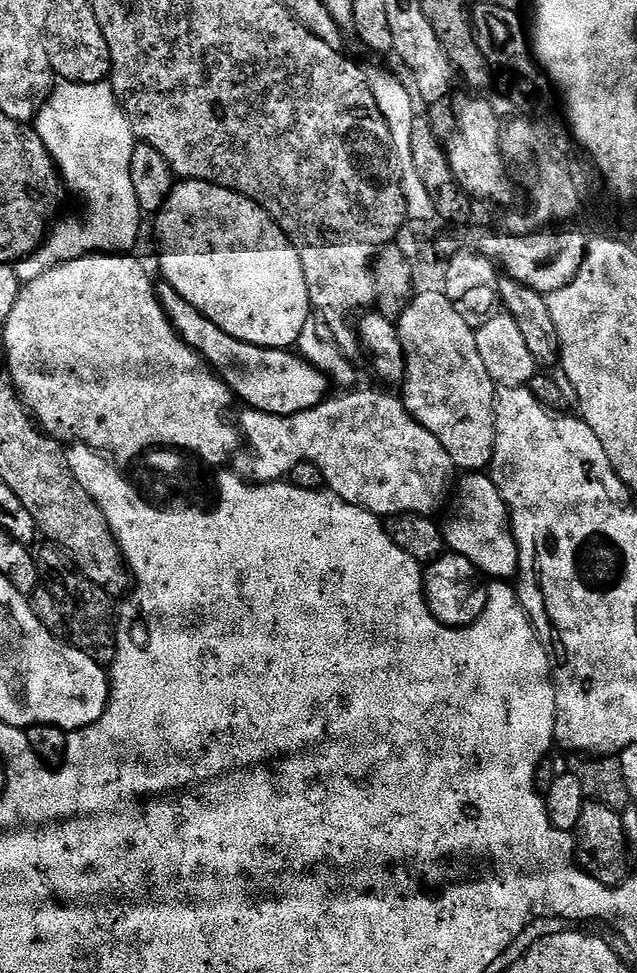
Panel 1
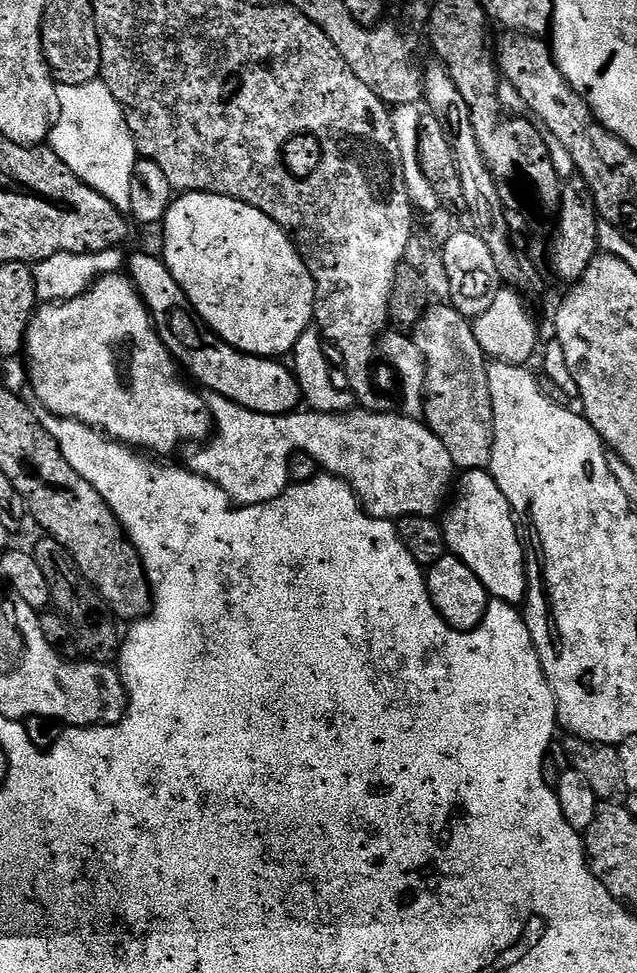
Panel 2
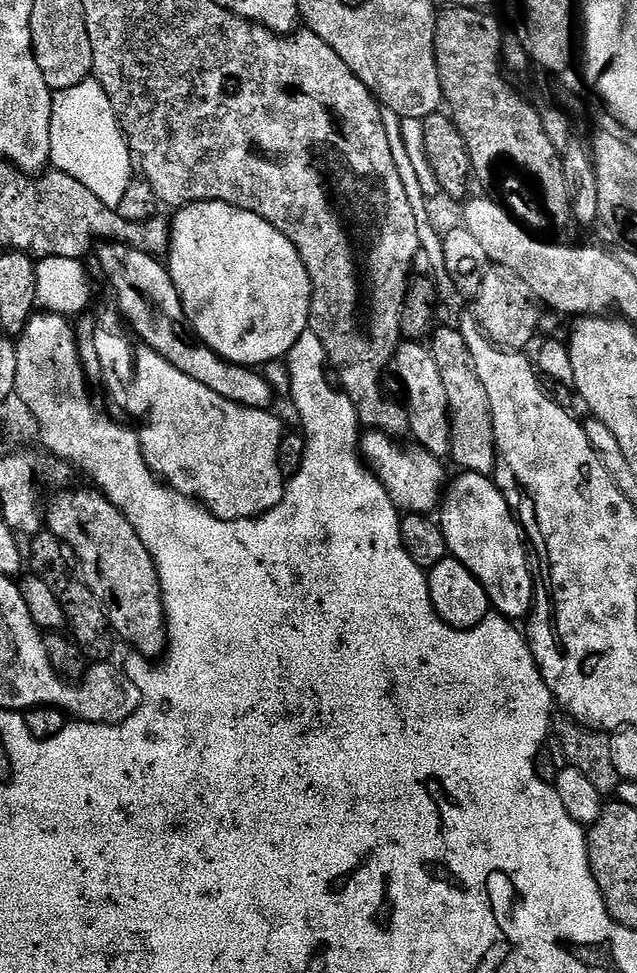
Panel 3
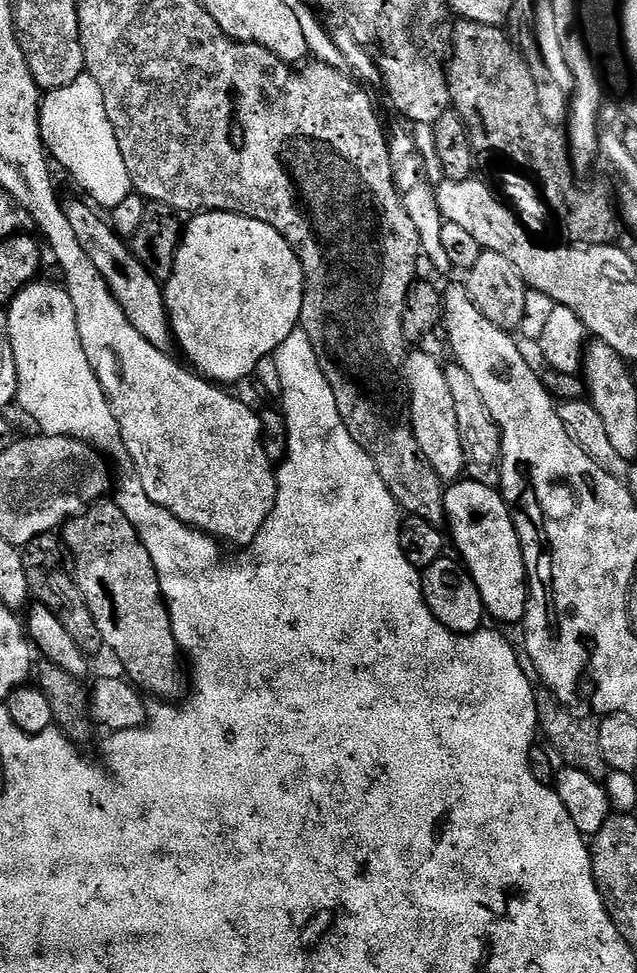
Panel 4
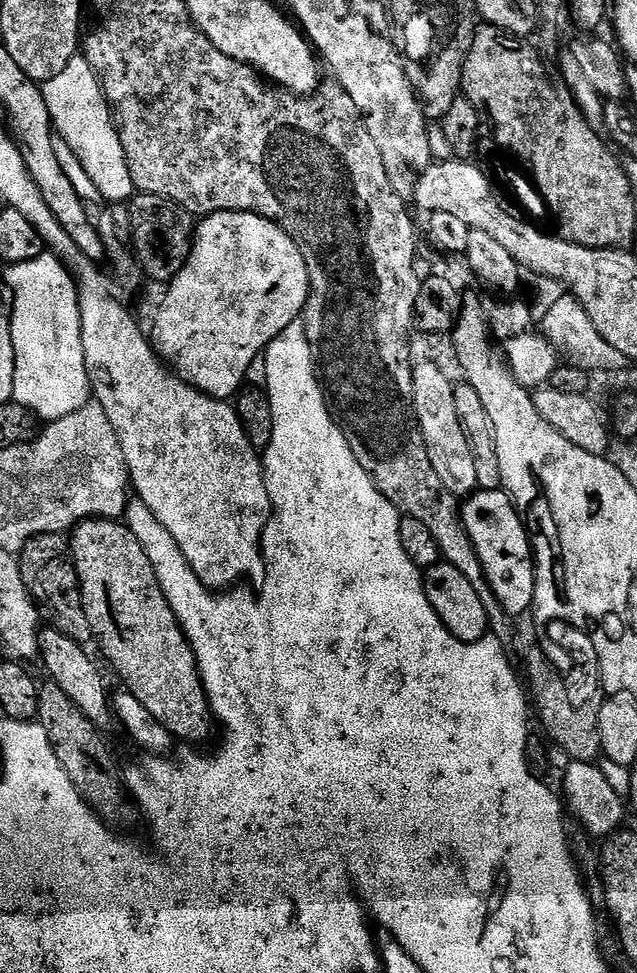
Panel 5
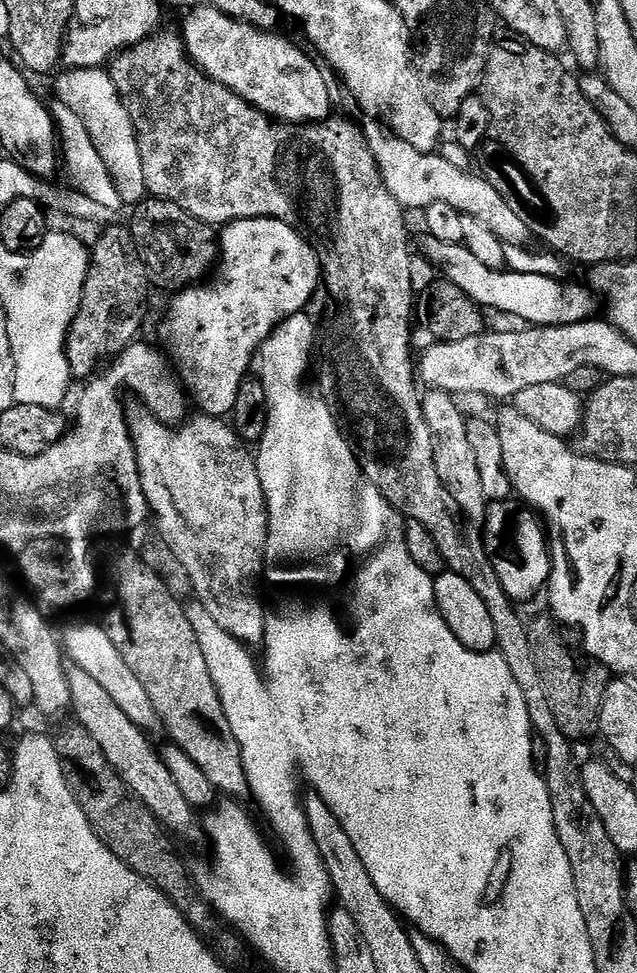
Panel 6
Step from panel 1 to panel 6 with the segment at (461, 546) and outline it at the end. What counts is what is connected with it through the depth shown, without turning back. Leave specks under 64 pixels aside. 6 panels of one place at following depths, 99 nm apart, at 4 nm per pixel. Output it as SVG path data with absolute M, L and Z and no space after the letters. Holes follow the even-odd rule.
M507 498L487 505L489 508L484 516L483 555L497 575L502 590L511 601L519 602L530 599L539 588L541 591L545 587L550 571L550 552L546 547L546 532L541 521L519 503L516 505L511 502Z

